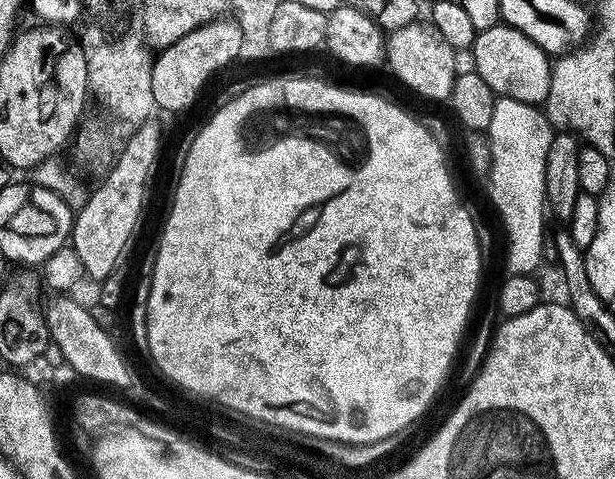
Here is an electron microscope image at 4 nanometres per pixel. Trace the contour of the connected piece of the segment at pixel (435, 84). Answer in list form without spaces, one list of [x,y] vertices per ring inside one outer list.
[[[418,20],[407,24],[407,28],[392,31],[387,38],[387,63],[393,74],[409,90],[414,90],[421,98],[443,103],[450,97],[452,86],[459,73],[458,55],[443,38],[432,21]]]

